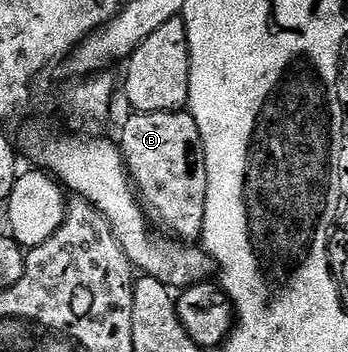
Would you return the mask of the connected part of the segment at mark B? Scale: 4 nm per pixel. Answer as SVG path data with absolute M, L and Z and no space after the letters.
M186 109L128 115L117 145L146 213L154 221L156 218L170 237L188 244L198 243L205 224L207 169L197 120Z

